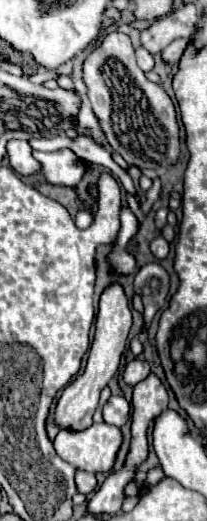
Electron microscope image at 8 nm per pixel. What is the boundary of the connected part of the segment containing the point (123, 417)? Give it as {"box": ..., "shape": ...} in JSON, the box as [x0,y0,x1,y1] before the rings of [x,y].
{"box":[103,398,131,426],"shape":[[[109,398],[107,404],[103,406],[103,418],[107,424],[123,426],[131,418],[131,402],[125,400],[123,404],[121,398]]]}

